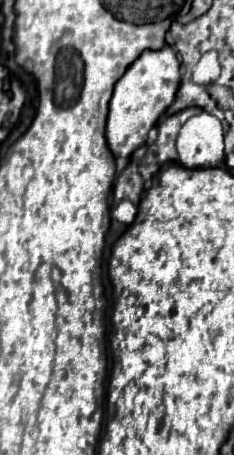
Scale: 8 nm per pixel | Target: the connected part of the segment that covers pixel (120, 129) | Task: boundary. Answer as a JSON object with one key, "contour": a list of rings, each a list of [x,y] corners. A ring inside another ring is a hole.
{"contour":[[[165,44],[161,50],[145,50],[115,84],[113,98],[109,104],[107,120],[107,144],[115,156],[129,158],[145,140],[149,130],[155,126],[159,116],[171,106],[179,88],[179,60],[175,50]]]}

